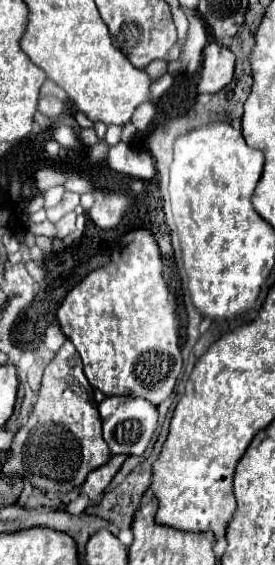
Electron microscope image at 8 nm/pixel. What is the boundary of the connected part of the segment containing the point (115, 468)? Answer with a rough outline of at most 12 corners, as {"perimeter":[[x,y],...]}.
{"perimeter":[[111,456],[105,466],[87,476],[81,494],[99,502],[101,492],[109,486],[127,458]]}

